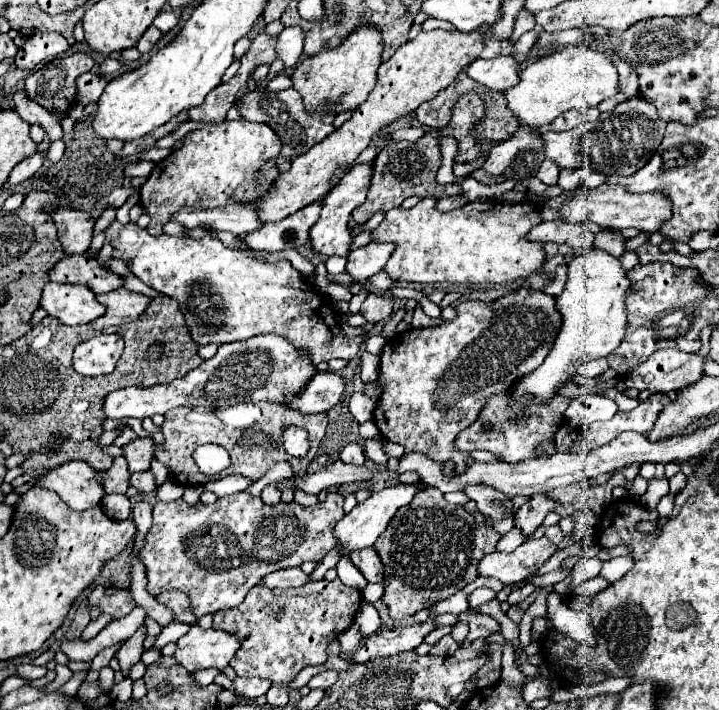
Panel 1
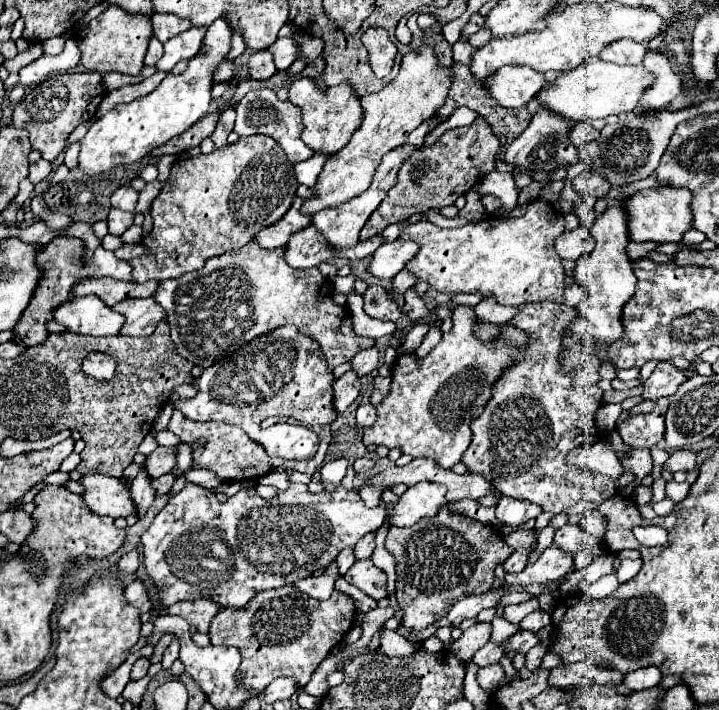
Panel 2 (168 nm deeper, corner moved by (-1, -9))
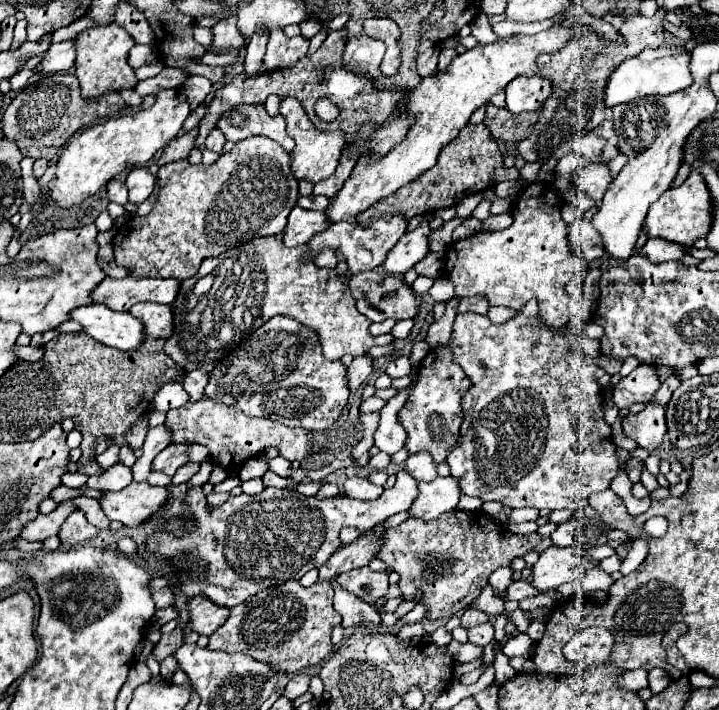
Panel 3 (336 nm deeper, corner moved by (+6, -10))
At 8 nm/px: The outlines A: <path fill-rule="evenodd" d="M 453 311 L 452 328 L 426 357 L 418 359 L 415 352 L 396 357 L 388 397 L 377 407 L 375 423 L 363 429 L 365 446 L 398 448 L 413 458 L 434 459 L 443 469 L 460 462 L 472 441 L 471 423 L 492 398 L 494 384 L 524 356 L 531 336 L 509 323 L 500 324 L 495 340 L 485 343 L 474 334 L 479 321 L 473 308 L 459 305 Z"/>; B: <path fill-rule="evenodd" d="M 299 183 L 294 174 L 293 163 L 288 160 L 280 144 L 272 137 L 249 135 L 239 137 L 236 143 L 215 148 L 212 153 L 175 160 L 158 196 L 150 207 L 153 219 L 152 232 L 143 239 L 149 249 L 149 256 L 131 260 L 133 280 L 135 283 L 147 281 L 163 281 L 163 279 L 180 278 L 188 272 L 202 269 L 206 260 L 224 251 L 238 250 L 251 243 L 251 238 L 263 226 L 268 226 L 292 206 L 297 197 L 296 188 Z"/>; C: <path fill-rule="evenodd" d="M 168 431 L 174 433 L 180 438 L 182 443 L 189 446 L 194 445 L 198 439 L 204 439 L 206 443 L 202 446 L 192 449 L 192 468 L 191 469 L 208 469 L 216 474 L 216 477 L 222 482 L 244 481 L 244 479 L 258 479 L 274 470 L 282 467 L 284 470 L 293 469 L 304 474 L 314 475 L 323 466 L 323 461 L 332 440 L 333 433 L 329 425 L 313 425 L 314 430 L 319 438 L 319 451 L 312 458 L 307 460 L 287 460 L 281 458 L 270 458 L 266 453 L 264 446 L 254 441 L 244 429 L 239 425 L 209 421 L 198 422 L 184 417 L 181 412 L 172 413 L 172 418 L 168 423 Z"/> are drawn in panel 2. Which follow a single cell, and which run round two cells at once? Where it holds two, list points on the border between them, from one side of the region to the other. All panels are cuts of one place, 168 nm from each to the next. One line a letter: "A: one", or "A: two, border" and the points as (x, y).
A: one
B: one
C: one

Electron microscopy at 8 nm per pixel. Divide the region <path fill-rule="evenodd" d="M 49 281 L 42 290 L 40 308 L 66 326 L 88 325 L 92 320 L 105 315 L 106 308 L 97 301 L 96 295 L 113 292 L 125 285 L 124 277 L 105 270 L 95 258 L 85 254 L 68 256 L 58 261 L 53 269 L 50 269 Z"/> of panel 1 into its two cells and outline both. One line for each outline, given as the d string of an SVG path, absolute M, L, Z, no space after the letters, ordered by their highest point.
M85 254L68 256L58 261L53 269L50 269L49 281L61 284L84 284L93 289L93 293L96 295L113 292L113 290L118 290L125 285L124 277L115 274L113 271L105 270L95 258L85 256Z
M57 282L44 286L40 308L66 326L88 325L106 312L105 306L97 301L89 286Z

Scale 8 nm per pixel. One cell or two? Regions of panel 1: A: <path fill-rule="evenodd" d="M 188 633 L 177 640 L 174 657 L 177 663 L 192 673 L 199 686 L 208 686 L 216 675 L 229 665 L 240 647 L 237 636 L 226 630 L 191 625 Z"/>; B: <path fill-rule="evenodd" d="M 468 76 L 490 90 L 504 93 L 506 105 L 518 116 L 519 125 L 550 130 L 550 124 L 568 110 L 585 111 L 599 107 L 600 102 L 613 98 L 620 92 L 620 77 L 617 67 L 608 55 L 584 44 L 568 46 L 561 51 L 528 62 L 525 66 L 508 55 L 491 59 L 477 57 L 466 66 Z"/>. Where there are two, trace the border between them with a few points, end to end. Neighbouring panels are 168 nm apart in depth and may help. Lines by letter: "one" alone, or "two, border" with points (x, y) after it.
A: two, border (220, 670), (215, 667), (206, 667), (191, 672)
B: two, border (521, 66), (519, 79), (504, 93)

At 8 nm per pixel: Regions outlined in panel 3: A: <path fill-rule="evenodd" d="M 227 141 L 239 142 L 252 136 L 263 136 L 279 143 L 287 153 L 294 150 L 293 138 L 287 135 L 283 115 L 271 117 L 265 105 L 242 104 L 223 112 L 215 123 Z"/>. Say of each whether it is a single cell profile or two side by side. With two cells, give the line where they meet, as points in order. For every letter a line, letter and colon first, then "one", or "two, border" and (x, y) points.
A: one

